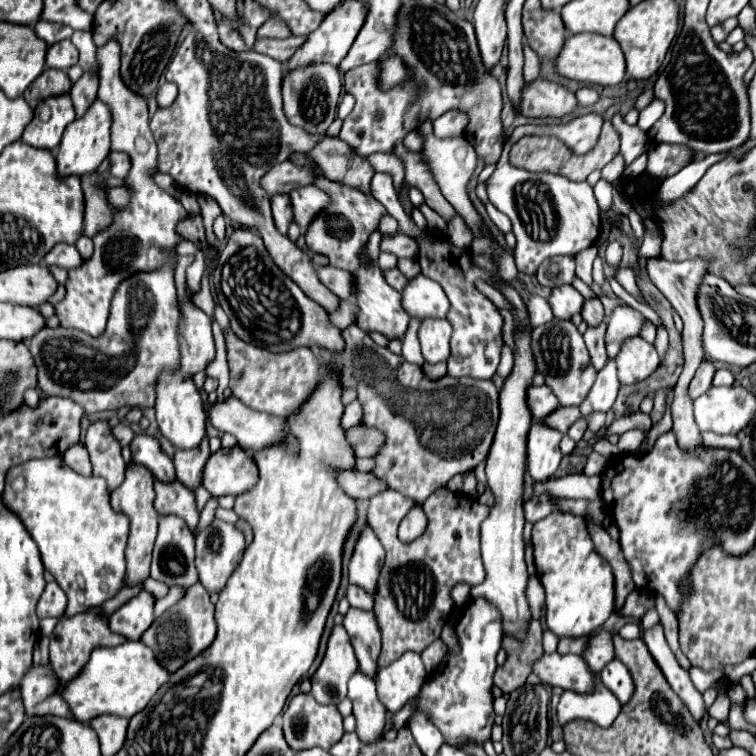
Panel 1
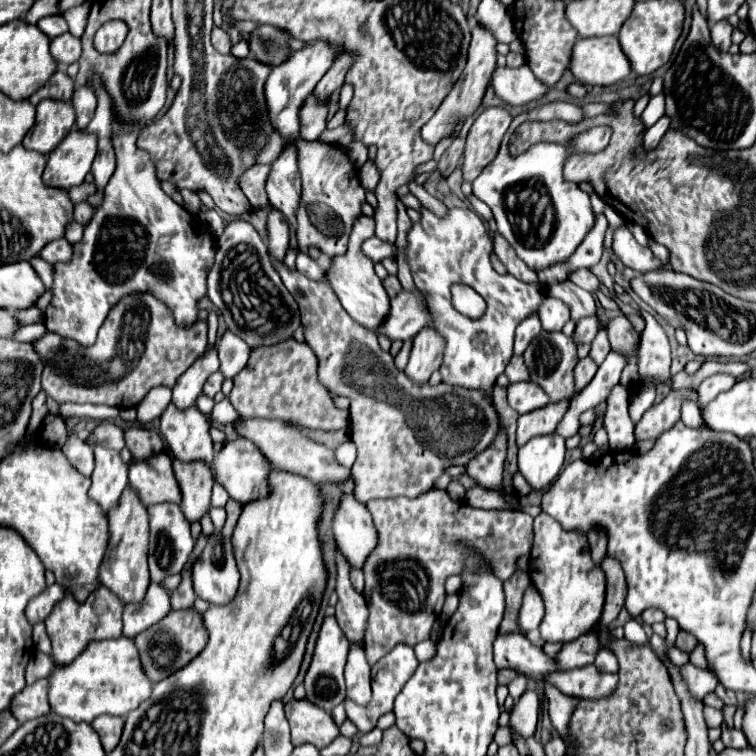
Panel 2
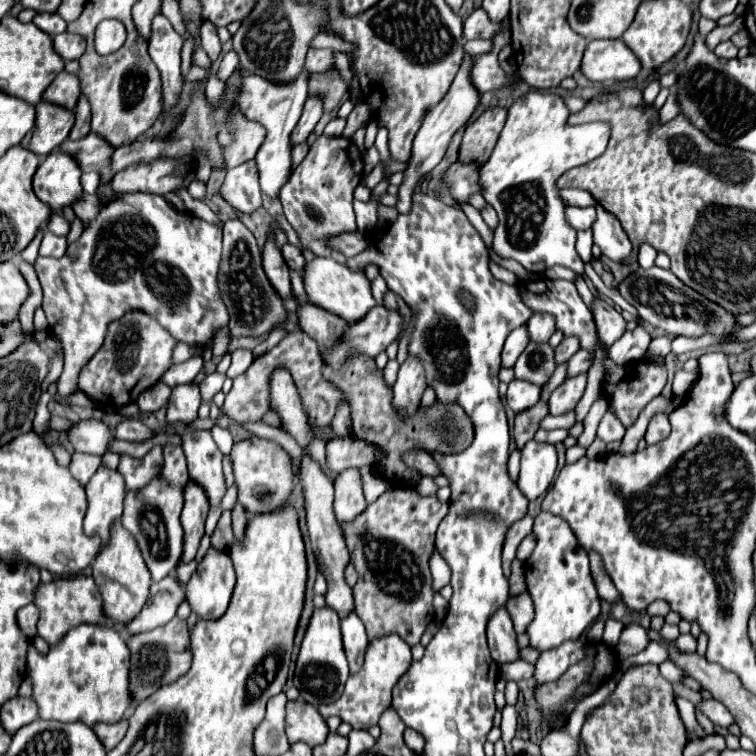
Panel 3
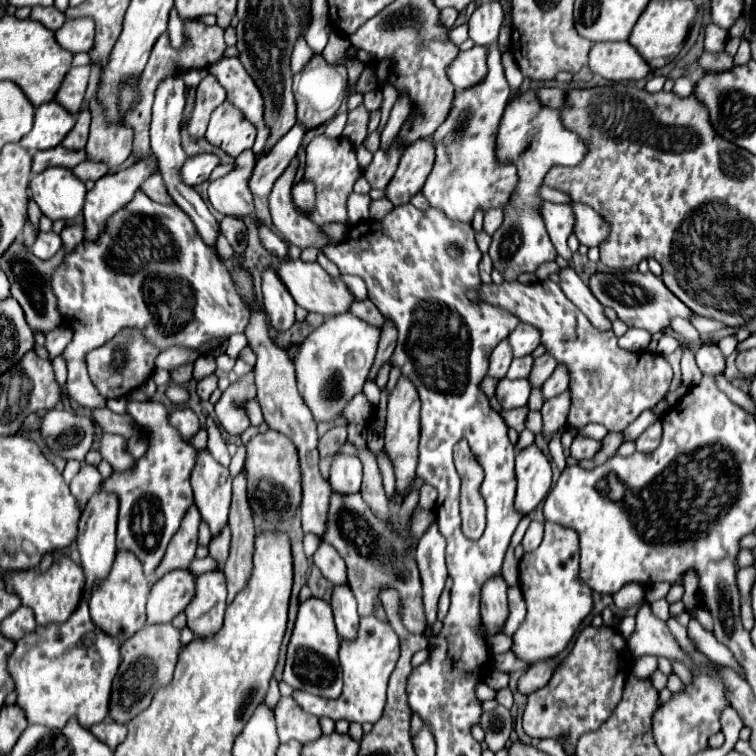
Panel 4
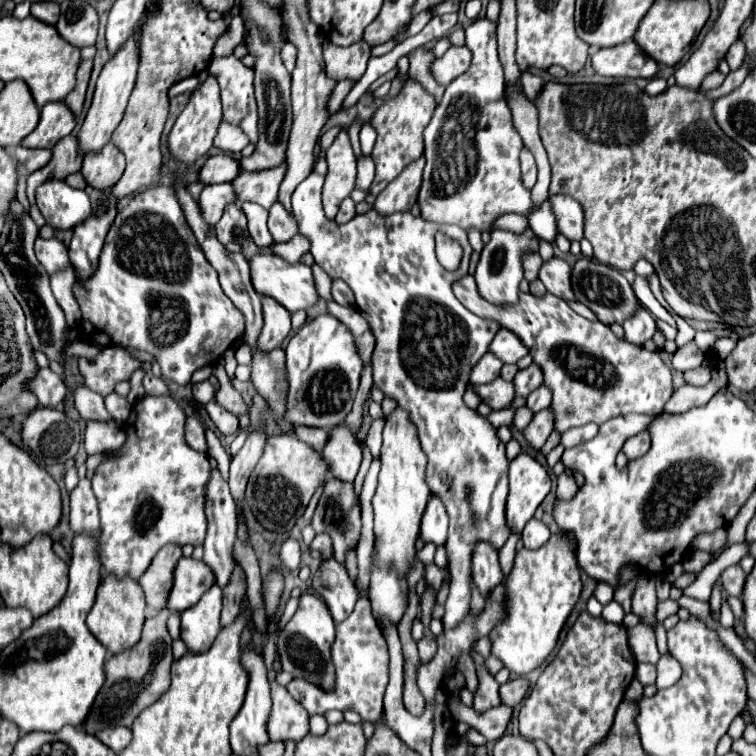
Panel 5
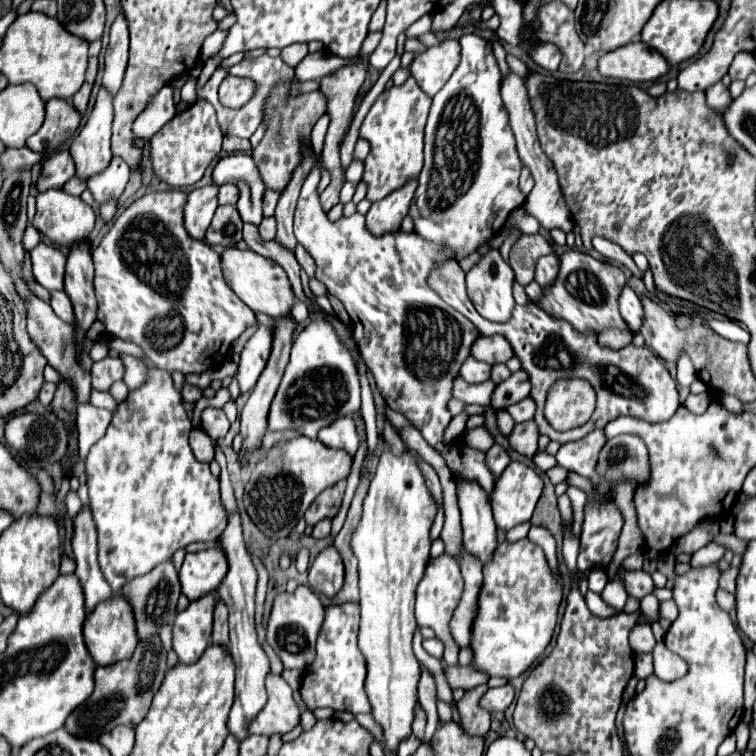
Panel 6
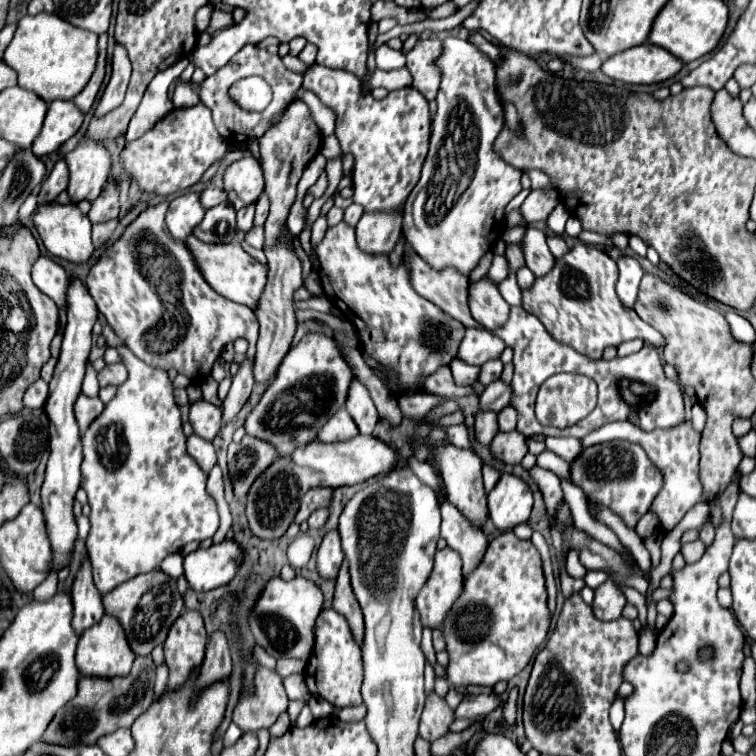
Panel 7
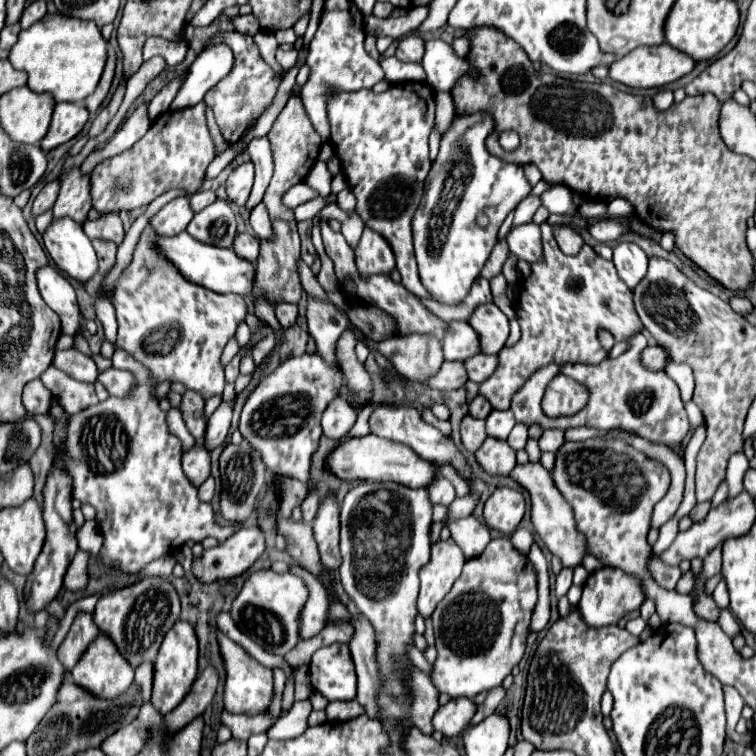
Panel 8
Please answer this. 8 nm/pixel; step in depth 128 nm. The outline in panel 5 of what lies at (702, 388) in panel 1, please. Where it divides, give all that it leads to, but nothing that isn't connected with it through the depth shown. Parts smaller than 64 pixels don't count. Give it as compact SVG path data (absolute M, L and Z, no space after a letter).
M640 432L632 438L626 440L626 444L622 446L622 450L626 452L626 456L630 460L636 460L640 456L644 456L648 450L650 450L650 434L648 432Z

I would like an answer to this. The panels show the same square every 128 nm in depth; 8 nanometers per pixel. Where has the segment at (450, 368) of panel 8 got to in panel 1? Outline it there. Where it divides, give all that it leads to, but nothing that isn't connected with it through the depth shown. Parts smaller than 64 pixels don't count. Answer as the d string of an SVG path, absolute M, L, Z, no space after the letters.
M532 294L532 296L528 298L528 314L530 314L532 326L546 324L546 322L550 322L550 320L554 318L548 300L542 298L542 296L538 296L538 294Z

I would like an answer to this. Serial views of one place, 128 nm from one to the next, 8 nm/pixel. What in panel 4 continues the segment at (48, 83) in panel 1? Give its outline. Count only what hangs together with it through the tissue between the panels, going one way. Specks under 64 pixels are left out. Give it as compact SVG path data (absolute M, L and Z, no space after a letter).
M80 66L80 68L70 68L70 72L66 74L62 86L58 88L54 100L58 104L62 104L68 112L78 114L82 100L84 100L84 92L88 86L88 76L90 76L90 68L88 66Z

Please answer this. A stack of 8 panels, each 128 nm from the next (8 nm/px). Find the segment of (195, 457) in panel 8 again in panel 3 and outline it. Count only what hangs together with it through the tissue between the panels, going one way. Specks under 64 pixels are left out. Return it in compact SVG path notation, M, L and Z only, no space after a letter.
M180 384L172 388L172 396L168 402L168 422L194 422L198 418L200 408L200 388L198 384Z

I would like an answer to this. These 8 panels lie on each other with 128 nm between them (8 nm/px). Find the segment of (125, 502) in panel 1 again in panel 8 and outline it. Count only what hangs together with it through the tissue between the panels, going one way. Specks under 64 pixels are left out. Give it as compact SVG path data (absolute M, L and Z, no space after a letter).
M98 632L98 638L86 648L82 660L70 670L70 676L98 698L116 698L132 684L134 668L116 652L116 644L104 632Z

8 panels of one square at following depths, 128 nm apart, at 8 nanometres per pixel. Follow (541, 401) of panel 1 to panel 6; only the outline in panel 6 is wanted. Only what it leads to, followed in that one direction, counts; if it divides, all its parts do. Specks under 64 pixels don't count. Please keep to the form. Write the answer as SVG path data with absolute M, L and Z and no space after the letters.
M456 378L452 394L454 394L454 398L458 398L458 400L462 400L466 404L490 406L494 388L496 388L496 384L492 380L480 382L480 384L468 384L464 378Z

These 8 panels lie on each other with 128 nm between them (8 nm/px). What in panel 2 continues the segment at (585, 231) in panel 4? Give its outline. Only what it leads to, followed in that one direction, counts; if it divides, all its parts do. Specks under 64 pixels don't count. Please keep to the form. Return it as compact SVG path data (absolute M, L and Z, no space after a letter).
M626 226L618 228L614 232L614 254L632 270L644 274L644 272L652 272L652 270L660 270L660 268L668 268L668 264L660 262L652 252L650 248L646 246L640 246L634 236L630 234L630 230Z

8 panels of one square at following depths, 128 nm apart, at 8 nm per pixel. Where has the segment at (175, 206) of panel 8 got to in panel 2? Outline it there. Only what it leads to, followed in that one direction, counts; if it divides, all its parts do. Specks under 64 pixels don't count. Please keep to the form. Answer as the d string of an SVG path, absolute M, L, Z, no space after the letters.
M256 164L252 166L250 170L246 170L240 178L240 188L244 190L244 194L248 196L250 204L256 208L266 208L270 204L268 200L268 194L266 194L266 180L268 180L268 172L270 172L270 166L262 166L262 164Z

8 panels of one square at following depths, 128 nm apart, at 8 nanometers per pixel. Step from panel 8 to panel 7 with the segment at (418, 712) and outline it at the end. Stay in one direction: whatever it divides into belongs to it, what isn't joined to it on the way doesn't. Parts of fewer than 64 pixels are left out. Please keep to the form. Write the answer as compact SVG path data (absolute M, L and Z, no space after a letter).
M436 694L426 698L426 706L420 720L420 736L424 740L438 740L450 734L450 724L454 722L454 710Z

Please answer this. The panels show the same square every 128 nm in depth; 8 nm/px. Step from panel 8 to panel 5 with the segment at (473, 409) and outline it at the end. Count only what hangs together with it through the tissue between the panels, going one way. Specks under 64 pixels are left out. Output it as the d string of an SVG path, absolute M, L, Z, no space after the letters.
M530 364L528 368L520 370L514 378L516 396L530 396L530 392L534 392L542 382L544 382L544 374L540 372L540 368L536 368L536 364Z

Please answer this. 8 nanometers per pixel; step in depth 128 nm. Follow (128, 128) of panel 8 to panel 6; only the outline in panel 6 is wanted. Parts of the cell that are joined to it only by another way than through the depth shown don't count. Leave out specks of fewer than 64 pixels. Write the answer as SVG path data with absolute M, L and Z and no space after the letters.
M164 86L148 104L148 108L136 118L134 122L134 132L142 138L152 138L172 116L176 114L176 104L174 104L174 88Z

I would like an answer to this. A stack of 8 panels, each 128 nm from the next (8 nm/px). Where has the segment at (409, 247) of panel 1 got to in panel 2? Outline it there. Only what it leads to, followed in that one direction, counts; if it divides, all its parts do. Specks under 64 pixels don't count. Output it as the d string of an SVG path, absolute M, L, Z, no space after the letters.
M372 236L370 240L366 240L364 244L362 244L362 250L364 250L364 254L368 256L368 258L372 258L374 262L380 262L380 260L384 260L384 258L390 258L390 256L394 256L396 252L396 246L394 244L384 244L384 240L380 240L380 238L376 238L376 236Z

